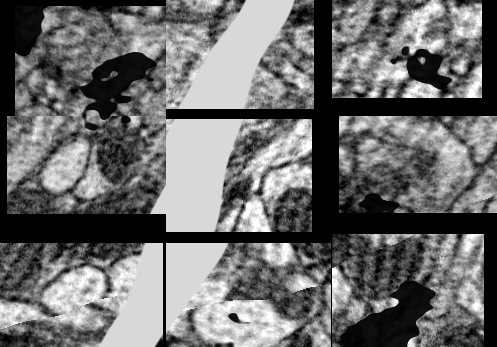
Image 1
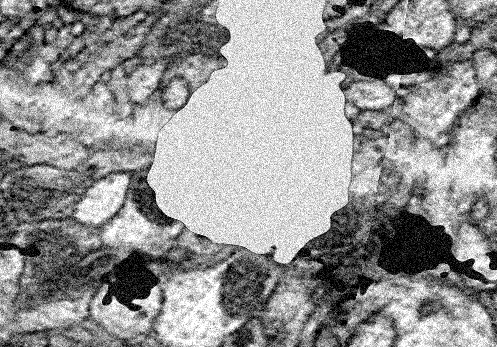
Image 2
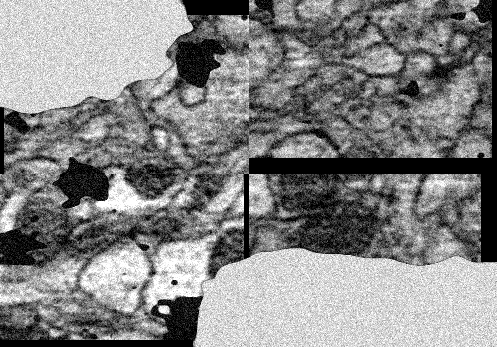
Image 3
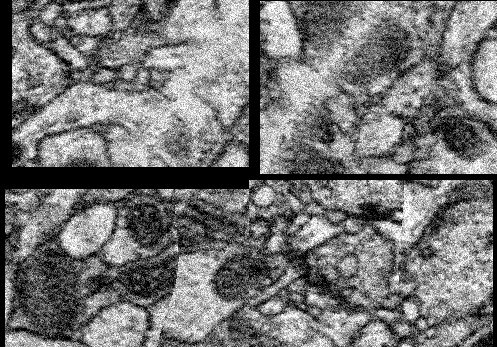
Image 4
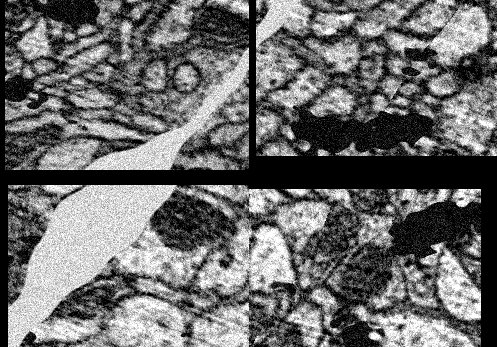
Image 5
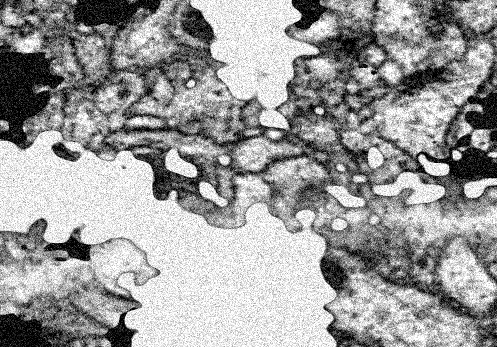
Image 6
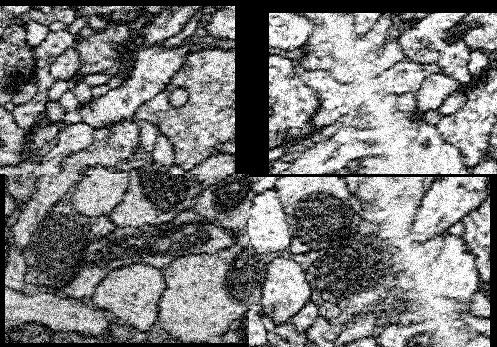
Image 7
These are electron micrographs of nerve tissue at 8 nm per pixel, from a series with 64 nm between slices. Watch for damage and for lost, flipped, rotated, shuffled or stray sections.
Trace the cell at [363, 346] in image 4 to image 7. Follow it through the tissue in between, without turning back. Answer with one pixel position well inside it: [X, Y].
[112, 144]

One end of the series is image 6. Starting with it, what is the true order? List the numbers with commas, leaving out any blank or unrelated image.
6, 5, 2, 3, 7, 1, 4

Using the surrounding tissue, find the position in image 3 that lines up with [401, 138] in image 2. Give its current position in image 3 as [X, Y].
[401, 140]

